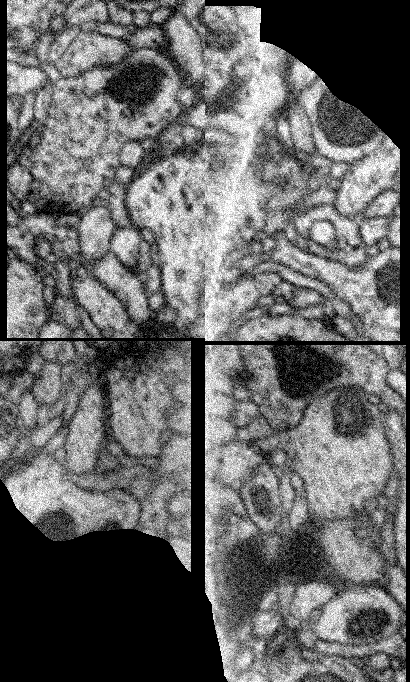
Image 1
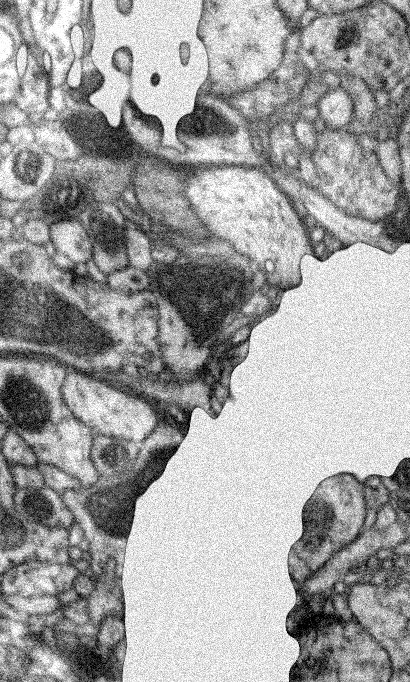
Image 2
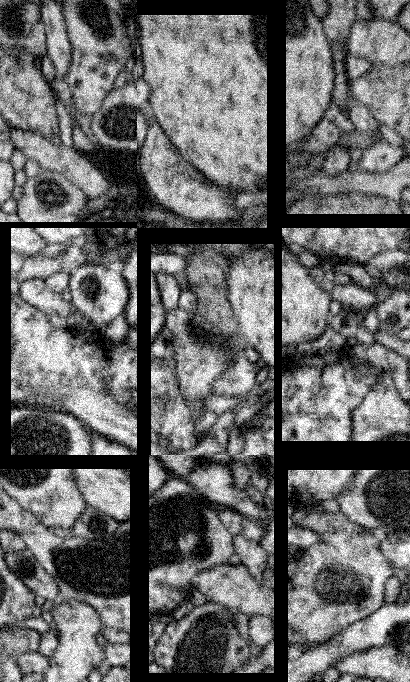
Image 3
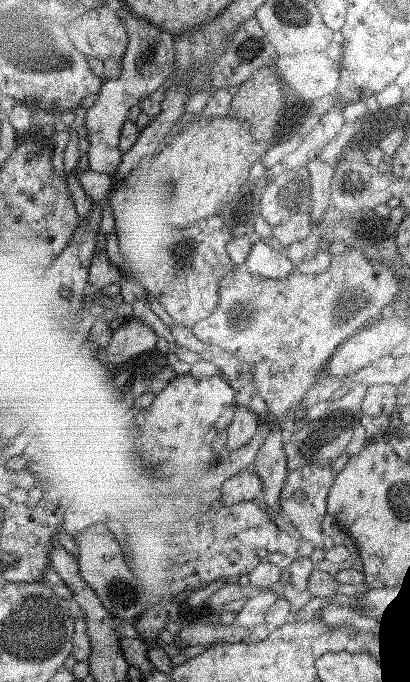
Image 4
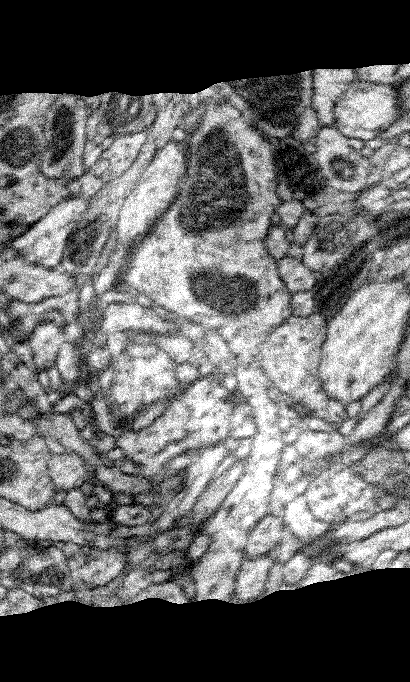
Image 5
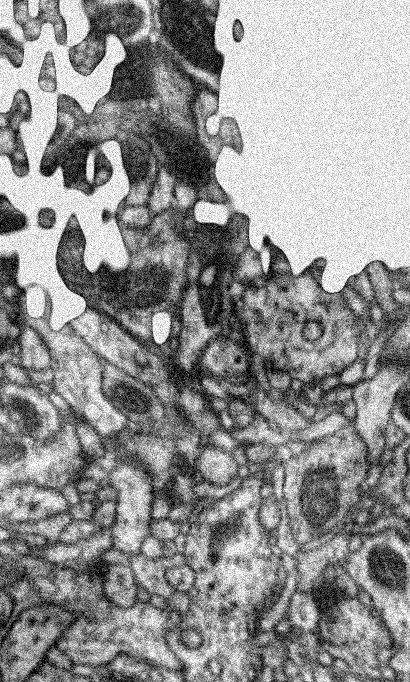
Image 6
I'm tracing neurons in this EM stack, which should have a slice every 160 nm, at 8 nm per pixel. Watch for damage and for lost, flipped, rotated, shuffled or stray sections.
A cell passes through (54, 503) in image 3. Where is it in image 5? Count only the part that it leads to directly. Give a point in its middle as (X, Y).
(44, 243)

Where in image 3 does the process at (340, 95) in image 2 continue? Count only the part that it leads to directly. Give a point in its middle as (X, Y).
(381, 157)

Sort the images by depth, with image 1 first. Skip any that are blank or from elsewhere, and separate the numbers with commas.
1, 4, 5, 6, 2, 3

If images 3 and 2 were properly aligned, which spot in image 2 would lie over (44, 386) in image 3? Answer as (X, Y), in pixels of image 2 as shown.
(29, 339)

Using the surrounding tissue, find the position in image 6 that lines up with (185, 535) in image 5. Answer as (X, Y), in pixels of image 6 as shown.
(385, 312)

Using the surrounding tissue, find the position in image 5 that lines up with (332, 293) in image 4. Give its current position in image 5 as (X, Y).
(239, 207)

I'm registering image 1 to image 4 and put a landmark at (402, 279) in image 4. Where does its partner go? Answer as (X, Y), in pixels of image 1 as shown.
(106, 476)

